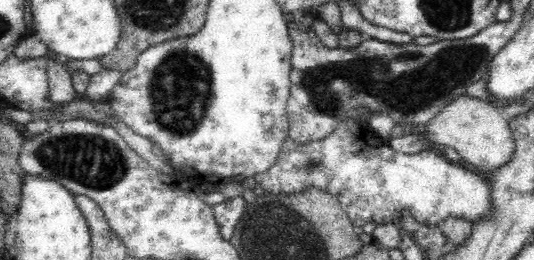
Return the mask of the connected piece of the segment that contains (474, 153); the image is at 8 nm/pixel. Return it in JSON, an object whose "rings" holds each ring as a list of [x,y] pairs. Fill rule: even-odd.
{"rings":[[[466,94],[455,96],[424,126],[431,146],[447,145],[455,149],[465,167],[477,173],[490,173],[496,167],[502,167],[514,155],[514,138],[509,120],[503,111],[480,98],[472,99]]]}

